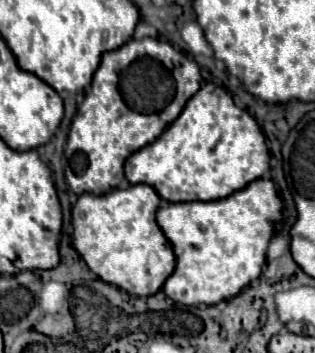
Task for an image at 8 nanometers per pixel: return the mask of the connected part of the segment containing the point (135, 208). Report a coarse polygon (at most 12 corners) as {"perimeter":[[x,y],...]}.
{"perimeter":[[150,185],[84,193],[72,247],[106,283],[154,295],[176,259]]}

